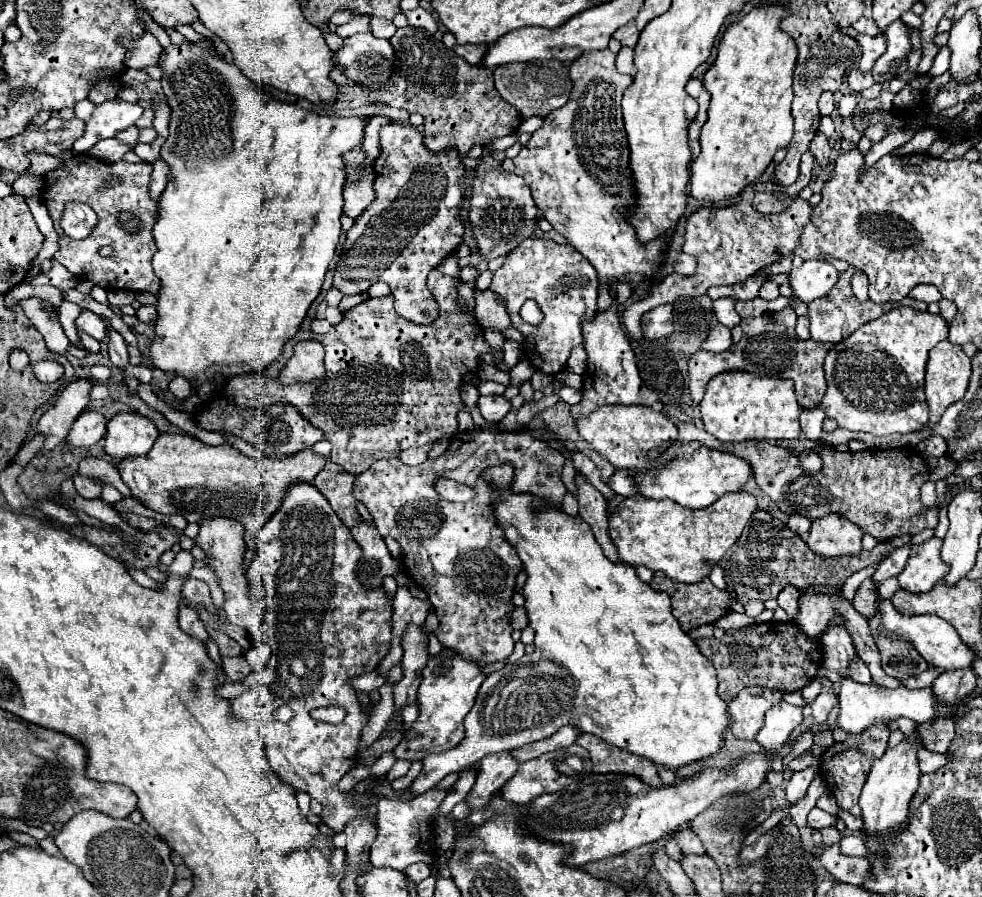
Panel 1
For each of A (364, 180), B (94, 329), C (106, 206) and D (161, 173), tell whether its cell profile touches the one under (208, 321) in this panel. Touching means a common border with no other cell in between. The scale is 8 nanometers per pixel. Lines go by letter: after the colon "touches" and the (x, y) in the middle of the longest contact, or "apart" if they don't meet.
A: touches (344, 188)
B: apart
C: touches (156, 247)
D: touches (168, 175)

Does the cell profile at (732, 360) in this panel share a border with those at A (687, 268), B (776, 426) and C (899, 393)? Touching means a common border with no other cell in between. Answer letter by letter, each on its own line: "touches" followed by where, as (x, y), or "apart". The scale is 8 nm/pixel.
A: apart
B: touches (757, 376)
C: touches (824, 379)

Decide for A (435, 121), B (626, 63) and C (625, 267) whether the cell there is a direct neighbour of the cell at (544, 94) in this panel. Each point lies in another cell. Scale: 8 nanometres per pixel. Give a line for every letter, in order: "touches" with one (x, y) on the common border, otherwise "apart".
A: touches (503, 97)
B: apart
C: touches (569, 93)

